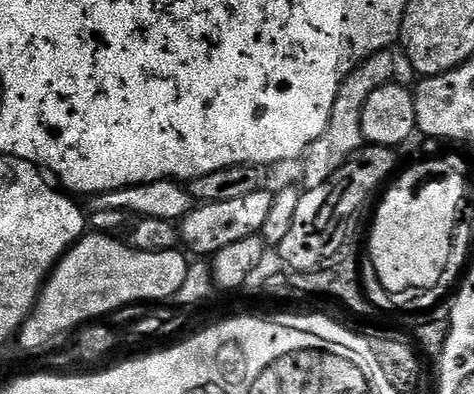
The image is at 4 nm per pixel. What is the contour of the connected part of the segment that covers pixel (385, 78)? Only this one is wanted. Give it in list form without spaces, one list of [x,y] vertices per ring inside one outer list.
[[[393,52],[373,53],[368,59],[364,59],[344,79],[340,91],[336,95],[336,103],[332,103],[332,115],[328,119],[328,127],[316,143],[306,148],[304,160],[306,163],[306,177],[304,185],[306,189],[320,187],[320,183],[328,183],[344,163],[348,163],[351,157],[363,148],[362,140],[362,112],[364,103],[368,103],[368,95],[376,91],[376,87],[384,87],[395,80]]]

